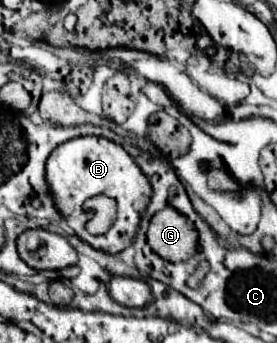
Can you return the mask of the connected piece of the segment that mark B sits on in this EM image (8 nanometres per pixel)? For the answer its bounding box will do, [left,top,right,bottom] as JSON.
[46,137,150,253]

